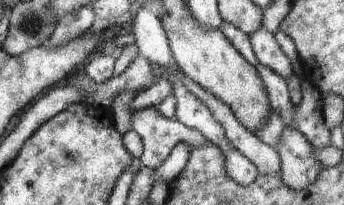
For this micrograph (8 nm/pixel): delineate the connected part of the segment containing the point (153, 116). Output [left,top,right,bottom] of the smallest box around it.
[131,107,211,169]

